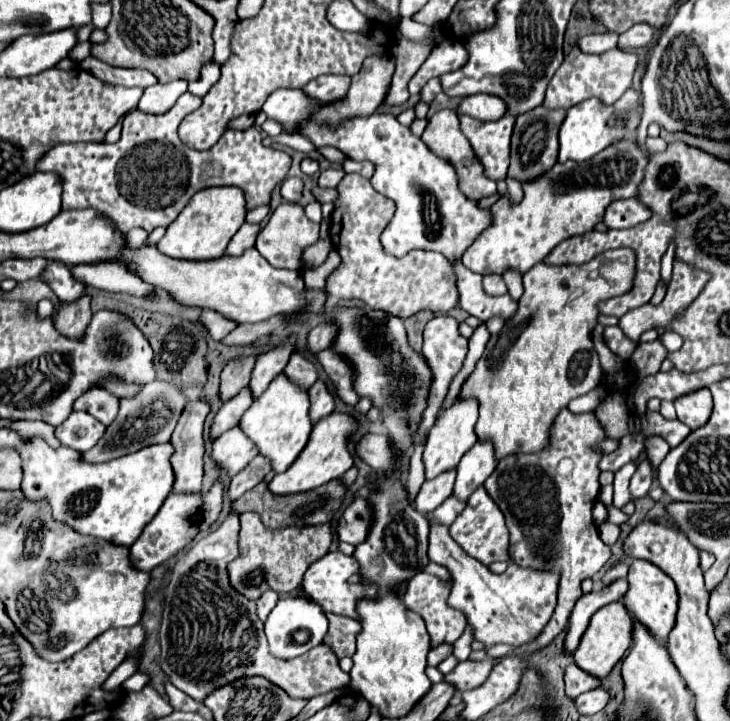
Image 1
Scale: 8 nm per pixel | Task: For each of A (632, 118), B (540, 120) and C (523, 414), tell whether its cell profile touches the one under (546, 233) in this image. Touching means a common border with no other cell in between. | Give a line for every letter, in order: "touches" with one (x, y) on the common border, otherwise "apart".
A: touches (585, 160)
B: touches (540, 173)
C: touches (532, 267)

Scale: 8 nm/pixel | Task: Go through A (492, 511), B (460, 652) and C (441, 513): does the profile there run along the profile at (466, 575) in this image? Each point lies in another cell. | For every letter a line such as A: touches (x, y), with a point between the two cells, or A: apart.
A: touches (463, 549)
B: touches (472, 630)
C: touches (438, 521)

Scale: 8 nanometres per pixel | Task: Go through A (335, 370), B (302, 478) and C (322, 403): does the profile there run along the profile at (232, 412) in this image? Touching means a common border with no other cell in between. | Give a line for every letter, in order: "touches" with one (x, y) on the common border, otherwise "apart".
A: apart
B: apart
C: apart

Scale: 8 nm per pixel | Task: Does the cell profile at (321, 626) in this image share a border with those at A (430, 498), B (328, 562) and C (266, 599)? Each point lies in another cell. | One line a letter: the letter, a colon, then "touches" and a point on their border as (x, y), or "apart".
A: apart
B: touches (316, 601)
C: touches (272, 609)

